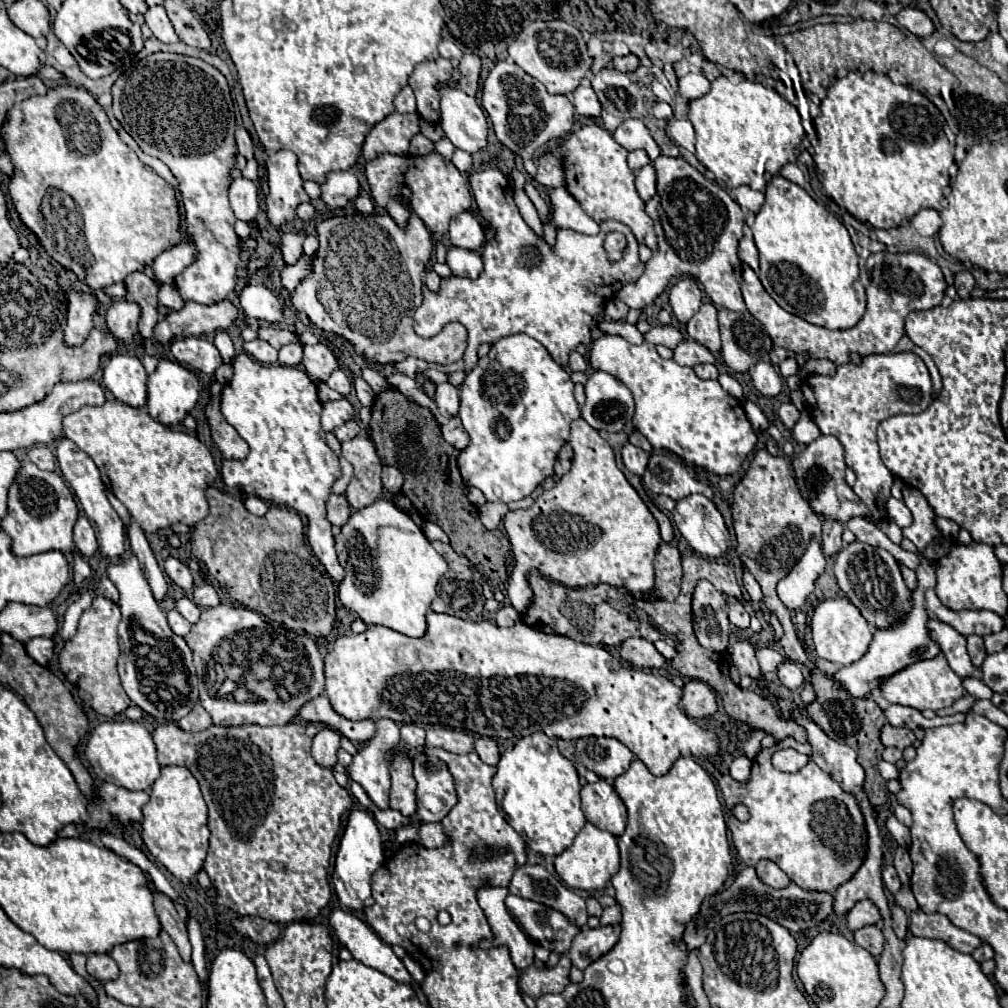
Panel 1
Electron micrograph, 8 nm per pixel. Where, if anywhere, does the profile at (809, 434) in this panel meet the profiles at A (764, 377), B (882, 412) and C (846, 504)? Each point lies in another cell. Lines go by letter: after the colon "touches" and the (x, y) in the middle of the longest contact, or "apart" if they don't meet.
A: apart
B: touches (813, 420)
C: touches (810, 442)

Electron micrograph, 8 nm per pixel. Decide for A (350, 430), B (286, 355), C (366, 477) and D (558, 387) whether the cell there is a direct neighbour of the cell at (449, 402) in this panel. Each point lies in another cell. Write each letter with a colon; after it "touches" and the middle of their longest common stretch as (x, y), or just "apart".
A: apart
B: apart
C: apart
D: touches (459, 401)

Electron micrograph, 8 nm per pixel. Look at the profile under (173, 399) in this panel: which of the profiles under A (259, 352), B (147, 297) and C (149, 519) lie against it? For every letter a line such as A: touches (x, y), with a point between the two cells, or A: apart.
A: apart
B: apart
C: touches (157, 420)

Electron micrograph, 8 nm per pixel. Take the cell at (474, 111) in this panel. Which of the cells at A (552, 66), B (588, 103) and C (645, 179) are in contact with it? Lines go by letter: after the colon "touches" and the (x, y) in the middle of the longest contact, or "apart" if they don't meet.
A: apart
B: apart
C: apart

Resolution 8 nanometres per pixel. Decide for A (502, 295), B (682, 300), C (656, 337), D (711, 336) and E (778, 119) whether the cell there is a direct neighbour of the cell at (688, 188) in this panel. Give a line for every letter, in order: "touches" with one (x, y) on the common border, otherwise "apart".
A: touches (630, 282)
B: touches (691, 278)
C: apart
D: touches (712, 303)
E: touches (721, 185)

